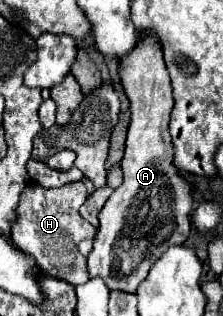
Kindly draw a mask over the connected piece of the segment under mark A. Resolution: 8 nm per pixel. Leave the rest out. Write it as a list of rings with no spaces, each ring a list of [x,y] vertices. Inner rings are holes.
[[[145,37],[145,41],[137,43],[137,49],[121,63],[119,75],[131,103],[131,123],[121,161],[123,185],[113,191],[99,213],[99,229],[87,267],[89,277],[101,277],[109,289],[135,293],[141,281],[145,281],[153,261],[157,261],[169,245],[187,241],[191,233],[189,213],[193,209],[193,193],[191,183],[181,177],[173,165],[173,145],[167,131],[173,109],[171,81],[161,57],[161,47],[153,37]],[[161,207],[167,209],[163,215],[159,213]]]

